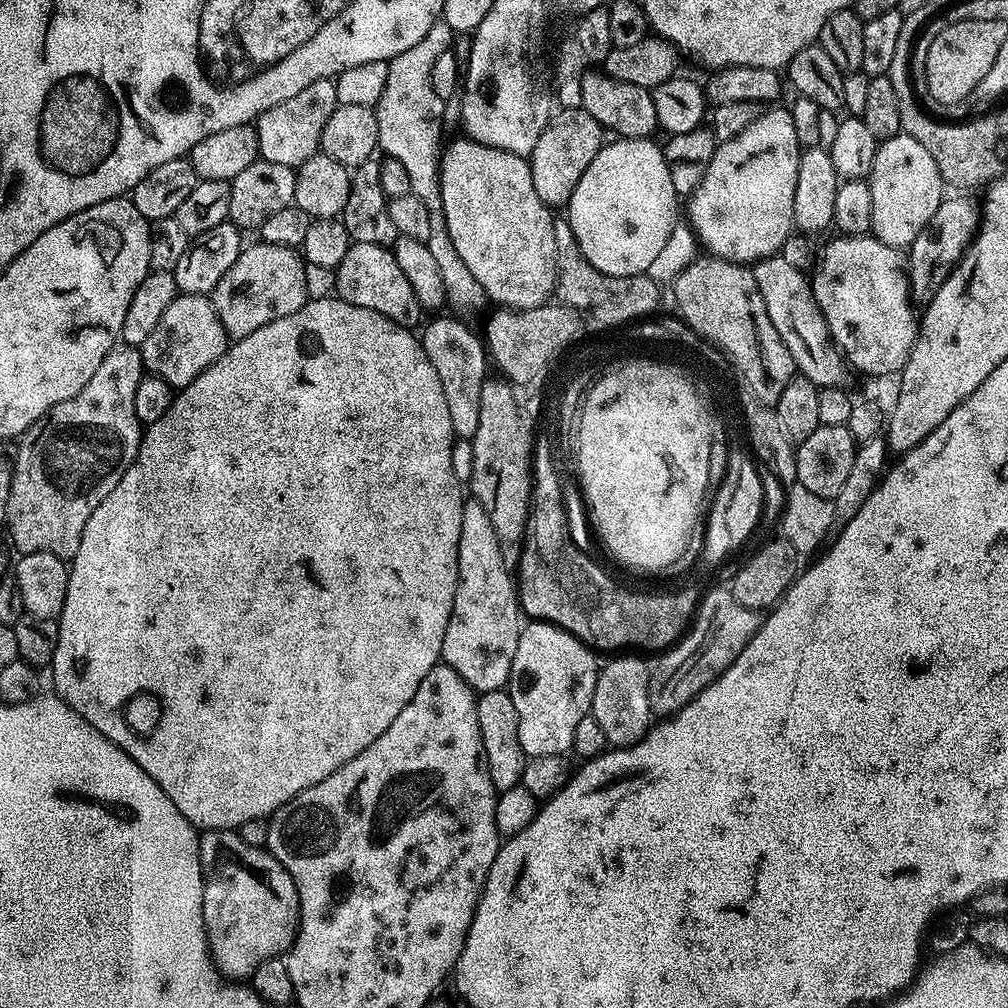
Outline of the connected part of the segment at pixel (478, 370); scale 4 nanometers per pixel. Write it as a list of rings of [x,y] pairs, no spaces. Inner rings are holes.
[[[440,316],[428,325],[423,325],[425,328],[422,343],[426,350],[426,358],[430,358],[434,371],[438,373],[438,382],[442,382],[442,394],[446,394],[446,406],[450,410],[450,426],[453,433],[459,439],[461,436],[464,442],[468,442],[478,430],[482,386],[486,379],[484,371],[487,370],[489,361],[486,359],[485,343],[481,339],[479,341],[464,325],[467,323],[463,319],[448,316]]]

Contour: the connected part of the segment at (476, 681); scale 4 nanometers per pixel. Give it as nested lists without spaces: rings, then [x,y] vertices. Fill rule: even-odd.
[[[474,498],[465,499],[464,509],[462,510],[462,534],[458,538],[458,586],[454,594],[454,610],[450,614],[450,622],[446,626],[446,638],[442,638],[442,650],[440,658],[443,663],[452,667],[464,681],[471,686],[472,691],[477,694],[486,692],[501,691],[507,685],[510,678],[510,670],[514,666],[514,653],[518,650],[518,642],[520,641],[520,633],[522,631],[522,609],[518,599],[518,588],[514,583],[514,576],[510,573],[510,566],[504,561],[504,551],[500,548],[500,539],[498,534],[494,534],[494,522],[490,522],[490,514],[486,514],[486,510]]]

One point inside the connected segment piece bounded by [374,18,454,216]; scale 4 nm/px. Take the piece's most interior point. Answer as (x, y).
(408, 114)

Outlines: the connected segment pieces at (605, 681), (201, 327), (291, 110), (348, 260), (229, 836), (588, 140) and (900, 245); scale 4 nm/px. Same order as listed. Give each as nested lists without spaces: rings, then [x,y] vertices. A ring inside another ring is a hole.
[[[620,654],[616,657],[617,660],[612,660],[608,665],[601,667],[599,671],[596,673],[596,685],[594,686],[594,698],[592,699],[592,711],[591,715],[598,722],[598,726],[602,726],[602,734],[606,734],[606,738],[608,739],[609,745],[613,749],[628,749],[632,744],[636,744],[638,741],[645,739],[650,731],[650,723],[648,724],[648,720],[651,721],[653,719],[652,711],[650,710],[650,702],[648,698],[648,678],[650,675],[649,665],[644,665],[642,661],[639,660],[636,656],[624,656],[628,654]]]
[[[180,294],[174,302],[170,302],[150,338],[146,338],[140,348],[140,356],[151,375],[162,377],[173,389],[179,390],[194,382],[202,370],[209,368],[226,351],[229,343],[230,338],[224,332],[211,299],[208,296]]]
[[[329,78],[310,82],[303,90],[298,90],[286,102],[278,102],[278,106],[270,106],[255,121],[260,147],[260,159],[274,162],[278,166],[290,166],[297,169],[312,156],[320,152],[322,130],[326,130],[326,122],[330,114],[334,114],[338,104],[338,90],[335,79]]]
[[[349,243],[346,258],[342,258],[342,262],[336,267],[335,295],[354,306],[374,310],[403,328],[415,329],[415,324],[421,323],[420,303],[414,298],[414,290],[410,290],[410,282],[406,282],[406,274],[402,274],[402,266],[398,266],[395,251],[391,247],[384,247],[383,243]]]
[[[208,830],[200,836],[200,865],[204,871],[204,934],[208,937],[208,954],[211,962],[221,977],[232,982],[247,981],[267,960],[283,957],[291,948],[292,941],[296,939],[296,929],[300,926],[300,899],[294,878],[290,878],[282,862],[278,862],[278,858],[274,858],[271,852],[264,848],[246,846],[246,842],[242,842],[242,838],[232,830]]]
[[[585,108],[563,109],[557,113],[552,121],[549,119],[545,123],[544,132],[530,157],[534,190],[538,190],[538,198],[542,198],[542,202],[549,206],[567,205],[582,174],[586,174],[586,166],[594,162],[606,143],[605,128]]]
[[[906,135],[895,136],[877,147],[870,173],[872,189],[871,235],[891,248],[907,250],[928,225],[946,198],[946,185],[934,158],[922,142]]]

